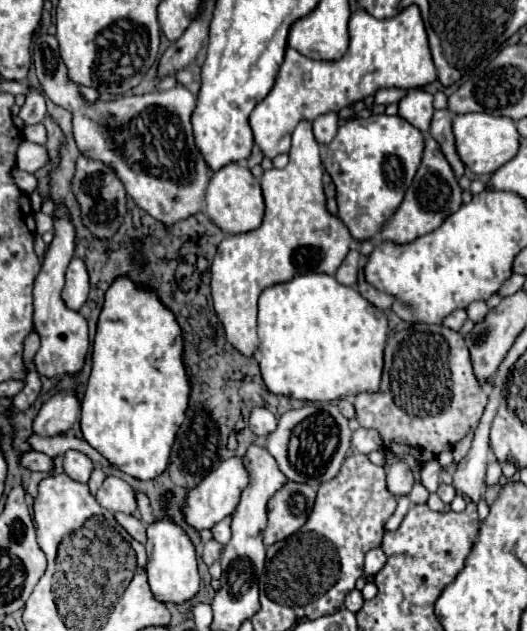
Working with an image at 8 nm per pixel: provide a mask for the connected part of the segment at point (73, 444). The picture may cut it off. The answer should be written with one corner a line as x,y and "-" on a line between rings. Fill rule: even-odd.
33,434
31,438
27,438
27,442
30,444
33,450
39,450
39,452
43,452
43,454
47,454
47,456
57,456
57,454
65,454
67,450
81,450
81,452
85,452
93,462
97,462
99,460
99,464
101,466
105,466
105,468
115,468
115,466
111,466
111,462
107,462
103,456
99,456
87,442
83,442
83,440
77,440
77,438
69,438
69,436
53,436
53,438
43,438
43,436
37,436
37,434

